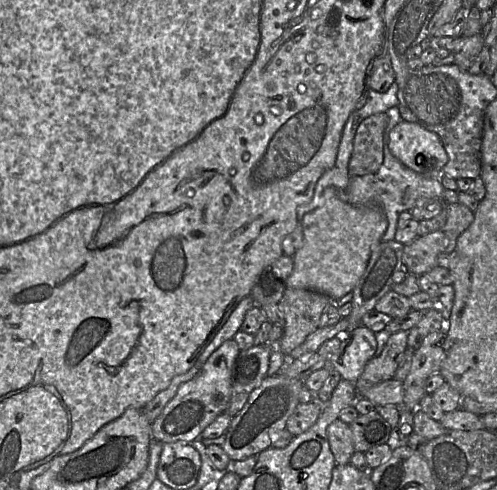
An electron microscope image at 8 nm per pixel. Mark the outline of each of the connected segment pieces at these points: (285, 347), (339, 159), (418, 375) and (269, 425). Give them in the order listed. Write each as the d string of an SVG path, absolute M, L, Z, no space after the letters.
M286 288L278 303L284 314L285 325L276 348L288 357L308 335L319 328L321 315L331 302L328 296L316 291Z
M393 82L386 92L377 92L369 89L367 100L364 106L353 111L349 115L342 131L334 166L328 169L317 181L312 200L309 203L300 205L297 208L297 218L300 224L303 216L306 213L314 210L320 204L323 190L326 187L334 187L337 191L338 197L344 202L359 206L379 206L385 213L388 220L388 226L382 240L390 241L395 240L394 238L397 230L397 221L400 213L403 211L411 211L411 209L422 200L440 198L443 190L445 189L441 184L440 179L425 178L419 173L416 173L415 171L404 166L390 152L388 140L387 144L383 145L384 159L377 171L369 174L358 175L352 173L349 168L349 160L353 150L353 141L357 127L365 118L377 113L386 112L388 109L397 106L397 91L398 86L395 82Z
M435 331L428 334L420 347L415 351L410 372L403 381L404 399L402 408L414 411L420 400L426 394L425 381L434 373L439 373L441 364L446 357L443 348L444 331Z
M281 372L265 377L250 393L244 407L231 419L225 433L226 440L222 447L230 460L245 460L271 447L275 437L286 429L287 420L299 404L299 393L304 386L305 382Z

